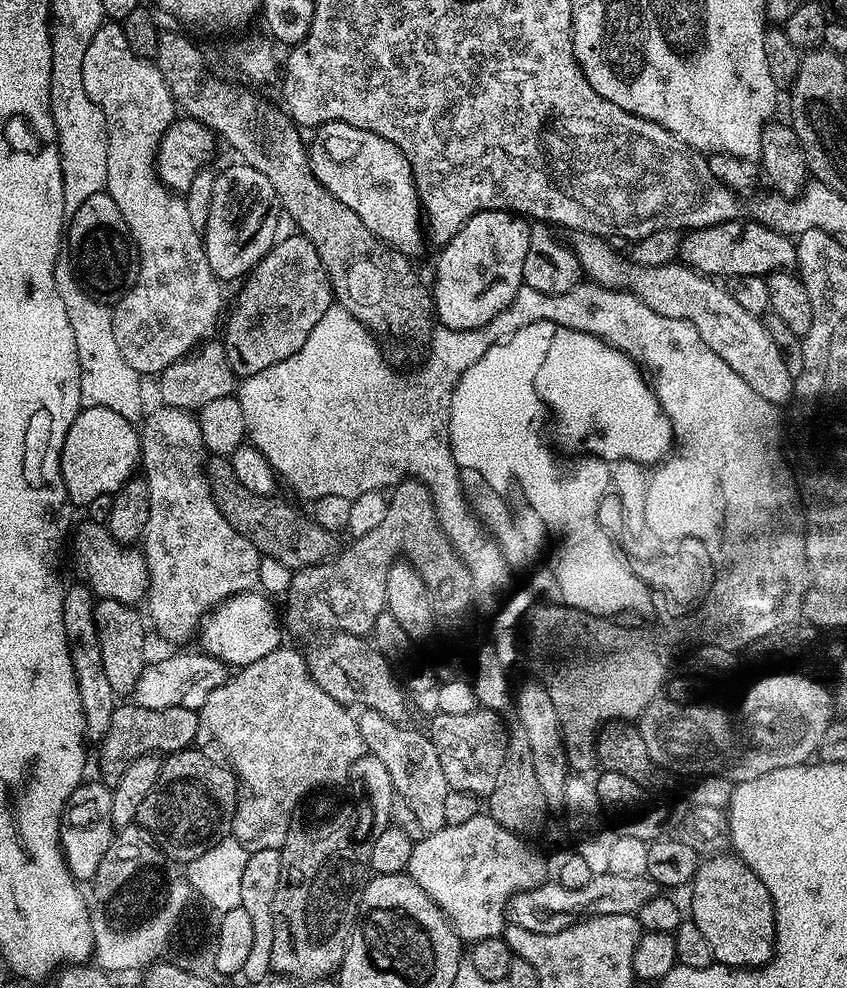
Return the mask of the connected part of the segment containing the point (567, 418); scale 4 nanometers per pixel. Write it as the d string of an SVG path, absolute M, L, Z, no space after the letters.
M557 327L554 338L550 342L550 350L546 352L546 362L542 364L542 370L538 370L536 375L536 392L540 399L543 400L545 409L549 413L556 415L556 440L555 443L565 448L568 454L587 454L597 456L599 460L609 462L617 462L620 460L629 460L643 466L656 466L660 464L666 456L673 451L674 435L673 426L670 418L666 418L666 414L662 410L662 406L658 402L658 398L652 393L651 383L646 379L645 373L639 364L632 360L623 352L614 346L610 346L605 340L597 338L595 332L579 332L576 328Z

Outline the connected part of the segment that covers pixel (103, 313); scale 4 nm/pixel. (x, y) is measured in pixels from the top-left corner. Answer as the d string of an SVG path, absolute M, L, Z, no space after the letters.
M57 263L56 285L70 318L70 330L74 330L74 346L78 346L81 405L86 408L106 406L106 410L114 410L122 414L122 418L139 421L146 412L144 400L140 397L142 376L134 370L134 366L130 366L130 362L126 362L126 358L122 358L122 350L118 350L118 341L114 339L112 308L81 287L71 263Z

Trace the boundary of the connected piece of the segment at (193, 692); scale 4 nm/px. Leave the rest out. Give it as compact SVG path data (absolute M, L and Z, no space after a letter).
M203 651L180 652L177 656L168 656L165 660L153 659L145 664L142 678L138 678L138 686L134 693L134 702L150 710L166 710L170 706L199 709L214 694L218 686L222 686L230 675L229 665L220 660L213 660Z

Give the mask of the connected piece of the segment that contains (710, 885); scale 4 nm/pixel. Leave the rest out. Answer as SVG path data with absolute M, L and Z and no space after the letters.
M712 854L701 863L690 885L690 918L714 949L714 961L731 968L761 968L776 953L776 915L770 890L735 854Z

